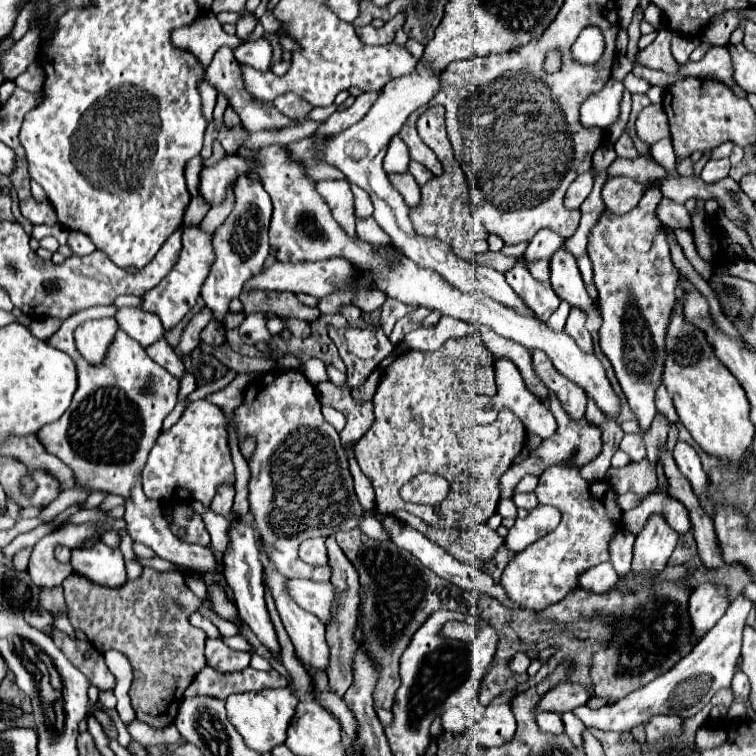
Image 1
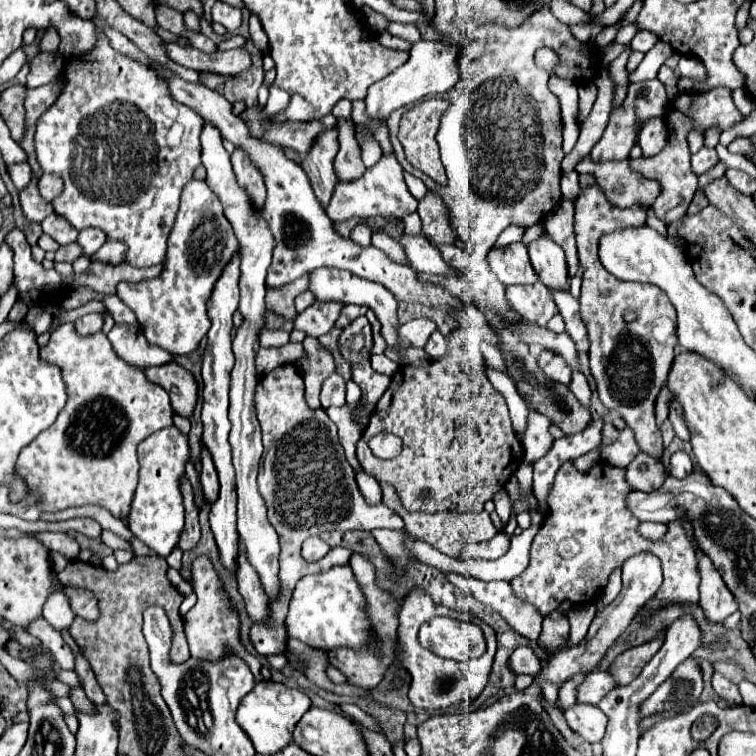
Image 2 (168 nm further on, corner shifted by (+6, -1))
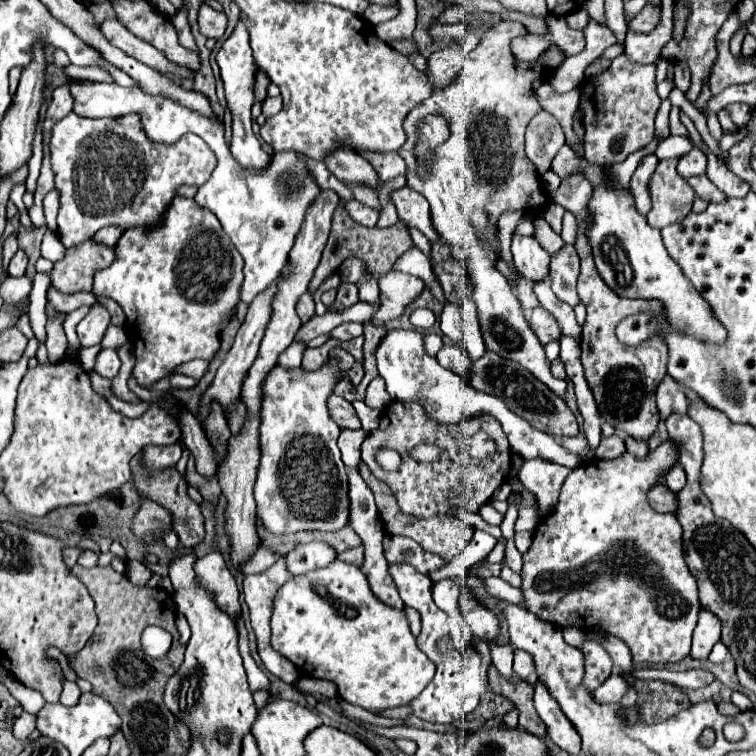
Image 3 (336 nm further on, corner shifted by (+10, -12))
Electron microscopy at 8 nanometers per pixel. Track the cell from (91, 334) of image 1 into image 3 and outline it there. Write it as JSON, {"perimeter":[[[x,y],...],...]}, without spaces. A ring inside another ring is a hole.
{"perimeter":[[[96,302],[90,312],[86,314],[86,318],[78,324],[78,338],[80,338],[80,344],[82,346],[96,346],[100,344],[106,328],[110,326],[110,312],[100,304]]]}

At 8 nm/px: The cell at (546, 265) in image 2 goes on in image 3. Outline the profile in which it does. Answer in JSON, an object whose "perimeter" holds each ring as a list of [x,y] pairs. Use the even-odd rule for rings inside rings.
{"perimeter":[[[512,236],[512,258],[516,270],[530,282],[544,280],[550,264],[550,254],[538,244],[534,236]]]}

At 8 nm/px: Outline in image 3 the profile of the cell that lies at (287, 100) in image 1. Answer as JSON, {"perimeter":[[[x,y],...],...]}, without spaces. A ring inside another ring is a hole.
{"perimeter":[[[278,96],[278,98],[266,98],[264,102],[262,102],[262,114],[268,118],[268,116],[274,116],[276,112],[280,112],[282,110],[282,98]]]}

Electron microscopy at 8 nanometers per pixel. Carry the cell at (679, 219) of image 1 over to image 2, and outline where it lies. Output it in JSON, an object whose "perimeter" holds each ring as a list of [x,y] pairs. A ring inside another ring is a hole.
{"perimeter":[[[714,87],[710,91],[690,91],[690,93],[680,93],[676,95],[668,107],[666,107],[666,113],[664,113],[664,119],[666,119],[666,125],[668,125],[668,143],[666,147],[654,155],[654,157],[648,157],[648,159],[630,159],[630,169],[634,169],[636,173],[648,177],[648,179],[656,179],[660,185],[662,185],[662,193],[660,197],[656,199],[654,203],[654,213],[660,221],[664,223],[674,223],[678,221],[696,189],[698,189],[698,177],[692,173],[690,169],[690,151],[688,151],[688,133],[692,131],[698,131],[698,133],[706,133],[710,127],[718,127],[720,131],[732,127],[732,125],[738,125],[744,117],[740,115],[740,111],[734,107],[732,103],[732,97],[730,97],[730,91],[728,89],[720,89],[720,87]],[[670,205],[674,205],[674,215],[670,215]]]}

